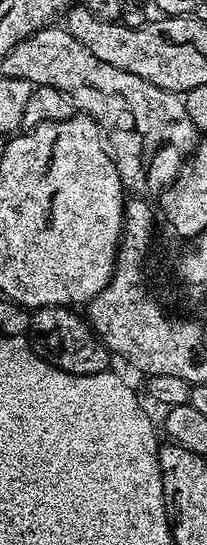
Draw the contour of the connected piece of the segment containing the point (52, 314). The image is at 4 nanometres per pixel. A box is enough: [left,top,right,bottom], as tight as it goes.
[29,305,109,375]

